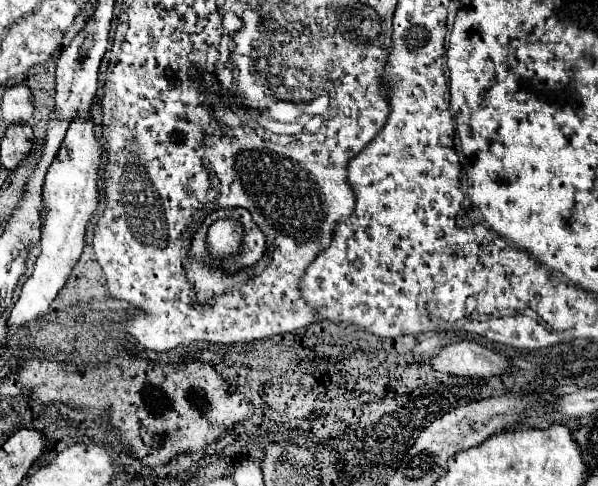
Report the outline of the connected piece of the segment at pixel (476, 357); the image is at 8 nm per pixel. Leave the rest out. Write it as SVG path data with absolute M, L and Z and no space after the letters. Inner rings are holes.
M471 340L451 342L443 346L443 350L429 360L429 364L433 370L449 370L449 374L473 378L497 376L509 368L501 354Z

